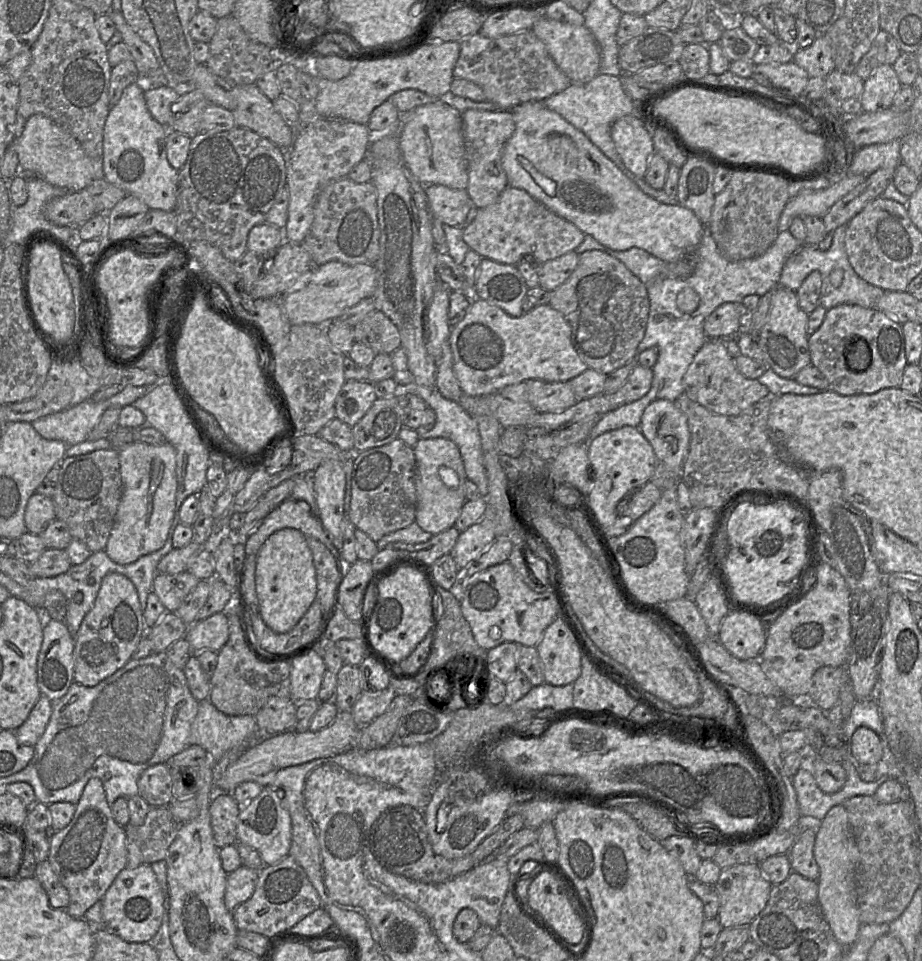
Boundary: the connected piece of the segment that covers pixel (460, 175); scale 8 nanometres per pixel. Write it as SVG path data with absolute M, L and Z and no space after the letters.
M445 100L419 106L400 118L399 146L403 164L423 185L438 184L451 189L466 189L468 170L462 112Z

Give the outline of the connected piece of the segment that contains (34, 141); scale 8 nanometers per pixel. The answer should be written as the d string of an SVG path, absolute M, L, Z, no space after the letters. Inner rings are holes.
M34 114L26 122L23 132L12 142L19 160L20 173L40 178L54 186L79 192L93 181L93 167L79 142L50 118Z

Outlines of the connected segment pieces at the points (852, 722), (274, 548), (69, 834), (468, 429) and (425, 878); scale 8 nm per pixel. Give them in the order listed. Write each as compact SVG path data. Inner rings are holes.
M874 697L855 703L852 712L843 727L849 745L853 733L859 727L867 727L882 738L883 723L879 707Z
M284 528L270 535L257 553L255 583L266 625L276 633L290 632L317 597L316 569L306 535L294 528Z
M92 778L85 785L71 822L64 829L56 831L52 837L48 861L69 893L70 903L66 911L74 918L84 918L85 912L97 901L102 900L116 876L126 868L125 830L113 818L101 780Z
M414 382L411 386L403 387L401 390L419 396L436 413L434 427L430 431L419 434L420 439L446 438L453 441L460 450L467 478L478 486L482 497L486 499L488 478L484 467L482 443L475 417L466 412L458 402L444 398L436 388L427 388Z
M409 805L387 809L373 823L370 829L370 849L372 857L387 871L413 881L439 884L451 880L493 858L497 850L513 833L524 827L521 815L505 817L498 827L487 836L471 853L461 858L445 858L434 852L428 839L428 831L423 810Z

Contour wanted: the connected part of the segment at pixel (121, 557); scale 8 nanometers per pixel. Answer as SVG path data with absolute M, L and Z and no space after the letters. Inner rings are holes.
M133 442L119 449L119 462L122 496L104 551L115 563L127 565L135 562L144 555L161 549L166 542L169 529L173 522L176 505L176 449L168 442L160 445Z

